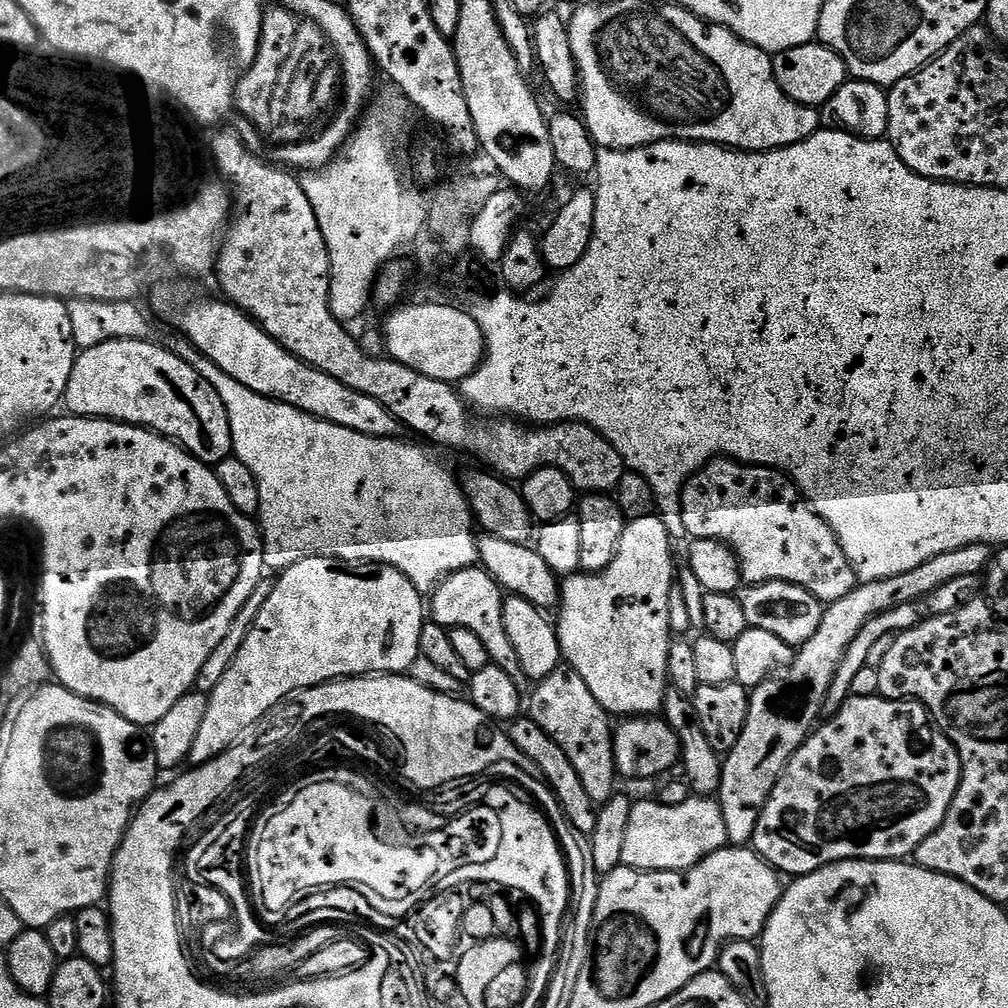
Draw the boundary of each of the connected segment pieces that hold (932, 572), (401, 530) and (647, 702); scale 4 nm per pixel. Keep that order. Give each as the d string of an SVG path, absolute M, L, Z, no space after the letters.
M990 544L962 546L958 550L938 554L938 558L930 558L930 562L914 566L914 570L906 570L906 574L894 574L894 578L882 578L878 582L857 583L856 588L846 594L846 598L838 598L825 607L822 622L818 630L814 630L814 638L799 645L791 664L781 667L758 687L751 689L746 726L732 751L723 757L724 773L718 799L722 818L726 822L729 845L751 845L758 818L776 779L784 773L788 759L817 727L821 719L820 711L825 711L834 674L850 642L854 640L854 634L858 634L858 630L862 630L872 616L894 610L894 606L923 601L925 596L938 590L938 586L954 578L962 578L962 574L980 576L991 564L993 555L994 548Z
M197 359L195 366L198 374L218 390L228 411L232 439L238 442L234 454L250 466L250 474L254 474L258 482L258 527L260 539L264 541L265 569L283 570L311 556L380 562L385 559L380 548L401 548L406 555L412 556L416 548L436 548L455 540L465 540L472 545L477 543L472 507L464 496L461 481L457 477L455 480L451 470L439 464L426 449L407 444L404 438L379 440L358 434L346 426L307 416L294 406L284 405L281 400L267 400L242 386L242 382L234 382L230 374L218 370L218 366L209 360Z
M637 515L637 520L629 519L624 525L624 533L620 539L620 545L616 551L616 557L610 562L610 566L606 566L601 572L589 572L587 574L573 574L571 576L563 577L560 586L560 603L558 605L558 613L560 617L555 617L554 623L556 626L556 637L560 643L560 655L566 661L567 667L572 668L578 674L582 674L582 682L586 682L586 686L590 686L590 694L594 694L594 698L598 698L598 702L607 710L613 717L620 716L619 718L652 718L657 715L663 709L664 699L668 693L670 687L670 681L668 678L668 646L670 641L670 629L668 627L668 615L670 614L670 590L674 586L674 568L672 572L672 540L668 527L664 525L664 521L660 519L659 515Z

